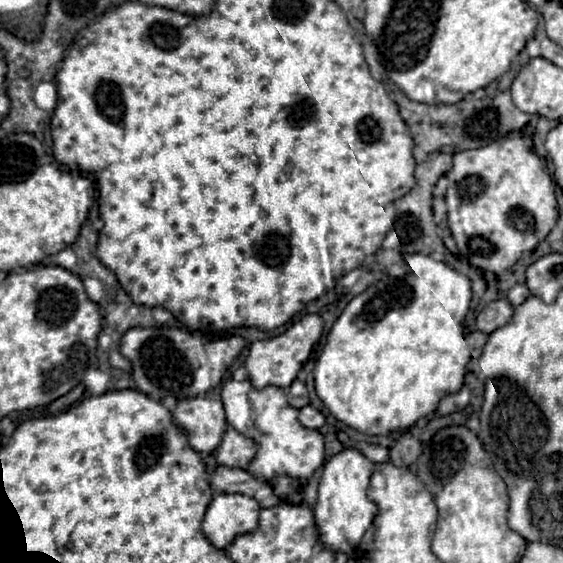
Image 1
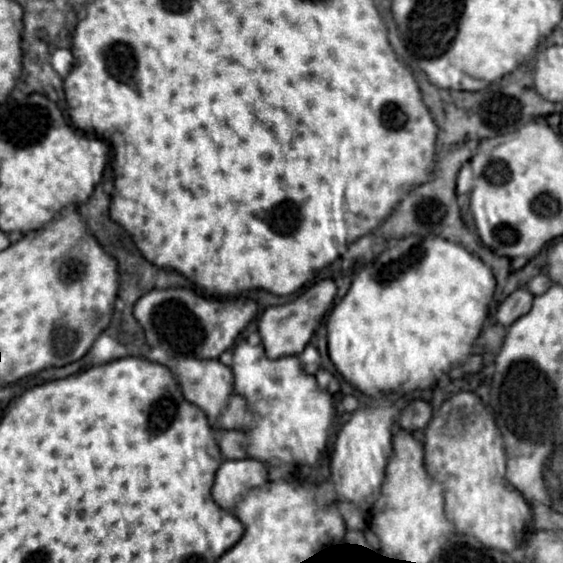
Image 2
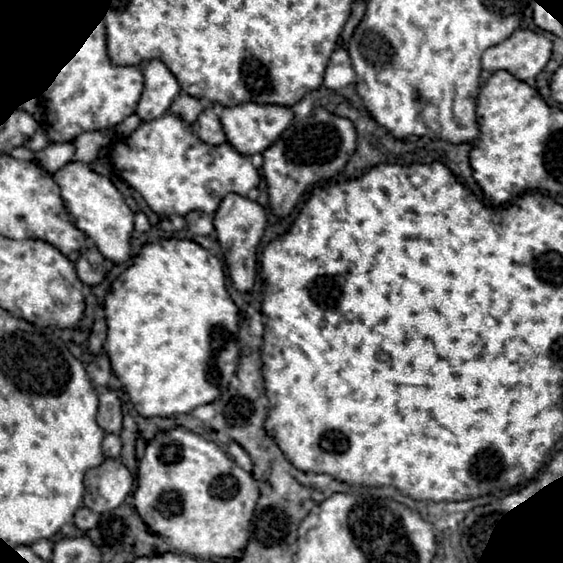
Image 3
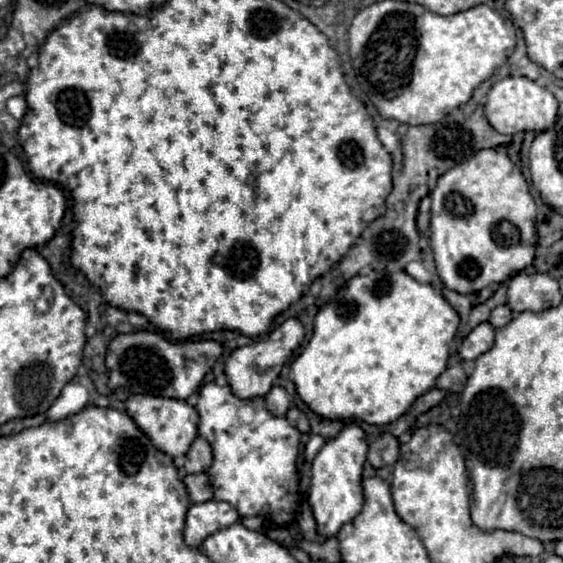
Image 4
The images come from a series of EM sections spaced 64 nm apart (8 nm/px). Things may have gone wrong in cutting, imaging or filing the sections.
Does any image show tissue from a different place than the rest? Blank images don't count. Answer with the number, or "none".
none

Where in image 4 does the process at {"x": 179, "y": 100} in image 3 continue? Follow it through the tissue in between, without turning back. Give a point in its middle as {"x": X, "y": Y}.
{"x": 198, "y": 486}

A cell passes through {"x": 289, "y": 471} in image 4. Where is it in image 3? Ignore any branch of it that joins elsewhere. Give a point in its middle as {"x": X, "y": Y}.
{"x": 174, "y": 173}

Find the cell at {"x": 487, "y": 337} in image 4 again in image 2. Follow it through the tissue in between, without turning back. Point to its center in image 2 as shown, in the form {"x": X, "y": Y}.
{"x": 519, "y": 304}

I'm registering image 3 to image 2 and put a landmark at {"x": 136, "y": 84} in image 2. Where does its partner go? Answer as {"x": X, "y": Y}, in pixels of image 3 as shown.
{"x": 522, "y": 267}

